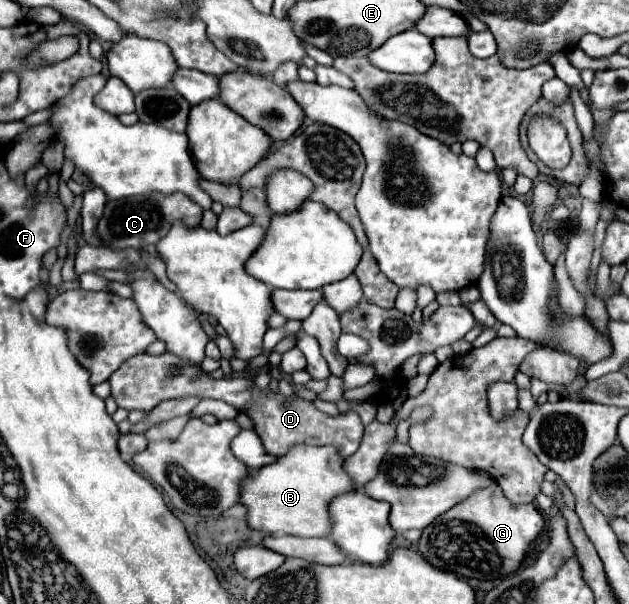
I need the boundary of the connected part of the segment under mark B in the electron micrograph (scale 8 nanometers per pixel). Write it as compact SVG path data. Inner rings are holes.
M295 445L287 455L277 457L275 463L261 467L257 473L249 473L241 483L241 503L247 507L247 525L251 529L263 531L267 535L297 535L297 537L327 537L331 529L327 503L345 493L353 491L353 481L343 473L343 459L333 447L313 447L313 445Z

